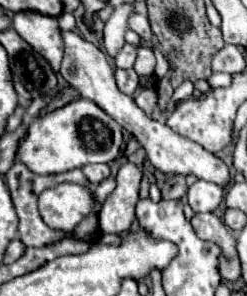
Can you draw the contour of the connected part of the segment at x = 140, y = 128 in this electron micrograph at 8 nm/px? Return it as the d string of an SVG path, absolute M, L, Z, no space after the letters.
M61 31L61 39L63 39L63 47L65 47L65 55L61 61L61 69L59 73L63 75L63 79L75 87L79 91L81 97L97 103L107 115L111 115L123 129L127 129L137 141L139 145L145 149L151 165L163 173L181 173L181 175L189 175L193 173L197 179L205 179L205 181L213 181L217 185L227 185L229 181L229 169L227 165L217 159L213 153L205 151L201 145L187 141L185 137L177 135L167 123L155 121L151 119L143 109L137 107L137 103L133 101L133 97L121 93L115 85L115 73L107 61L107 55L93 43L87 43L81 35L73 33L73 31Z

